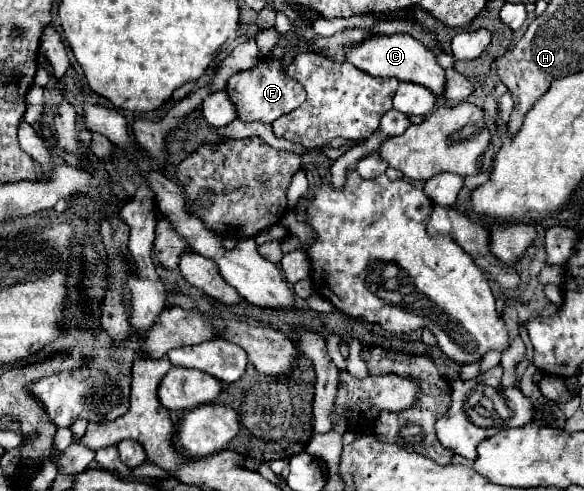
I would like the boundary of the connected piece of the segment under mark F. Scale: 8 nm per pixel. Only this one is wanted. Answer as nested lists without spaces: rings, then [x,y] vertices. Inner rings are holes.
[[[262,58],[254,68],[242,70],[238,74],[234,74],[228,80],[226,92],[230,96],[230,100],[236,106],[238,118],[242,118],[244,122],[252,122],[252,120],[260,120],[260,122],[274,122],[276,118],[296,110],[304,100],[306,100],[306,92],[302,88],[300,82],[296,82],[294,78],[288,78],[284,72],[284,64],[278,58]]]

